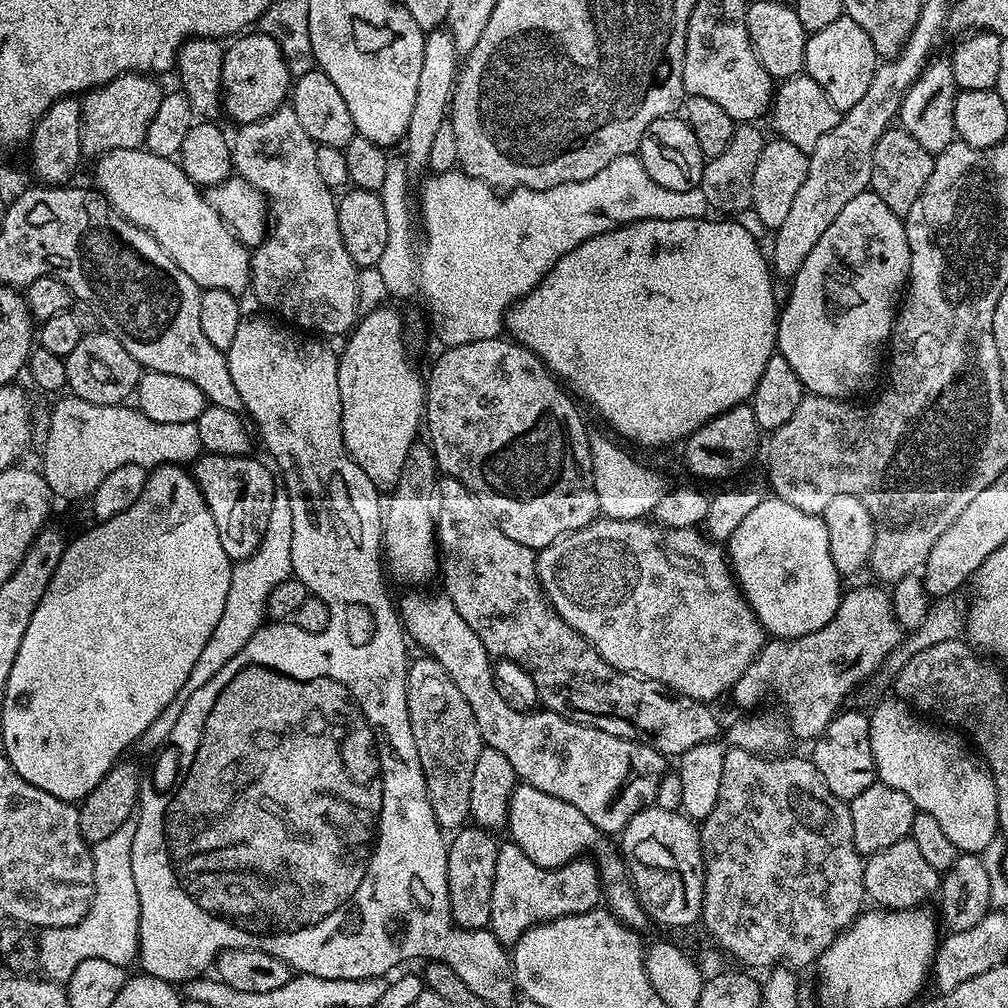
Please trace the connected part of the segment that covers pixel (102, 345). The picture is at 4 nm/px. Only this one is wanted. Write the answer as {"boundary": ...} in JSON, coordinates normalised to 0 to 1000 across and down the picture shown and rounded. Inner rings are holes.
{"boundary":[[[106,327],[86,330],[73,347],[63,354],[66,388],[90,401],[122,401],[134,390],[139,380],[141,366],[138,359],[131,354],[129,347],[117,339]]]}

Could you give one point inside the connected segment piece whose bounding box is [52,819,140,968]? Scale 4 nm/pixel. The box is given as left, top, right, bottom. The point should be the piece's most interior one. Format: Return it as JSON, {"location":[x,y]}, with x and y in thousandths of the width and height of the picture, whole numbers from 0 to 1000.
{"location":[109,924]}

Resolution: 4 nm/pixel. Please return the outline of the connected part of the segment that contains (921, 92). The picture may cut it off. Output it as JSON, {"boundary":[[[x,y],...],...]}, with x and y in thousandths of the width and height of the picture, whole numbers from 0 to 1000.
{"boundary":[[[939,59],[921,62],[913,75],[898,91],[891,114],[892,126],[900,129],[903,137],[915,144],[915,149],[931,153],[949,138],[946,125],[946,101],[950,90],[946,69]]]}

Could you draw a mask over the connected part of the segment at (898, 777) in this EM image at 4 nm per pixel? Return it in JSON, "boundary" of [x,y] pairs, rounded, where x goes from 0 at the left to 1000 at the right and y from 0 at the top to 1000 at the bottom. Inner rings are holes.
{"boundary":[[[874,693],[861,710],[863,744],[867,744],[872,777],[895,784],[895,788],[907,796],[910,804],[925,809],[953,846],[975,845],[984,833],[989,832],[992,820],[990,792],[983,766],[951,725],[937,720],[928,722],[912,714],[917,712],[896,694],[884,693]]]}

